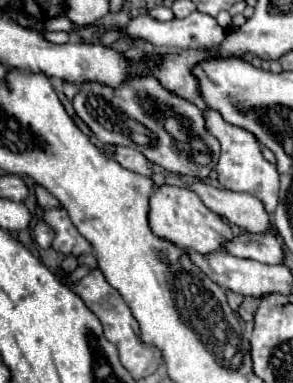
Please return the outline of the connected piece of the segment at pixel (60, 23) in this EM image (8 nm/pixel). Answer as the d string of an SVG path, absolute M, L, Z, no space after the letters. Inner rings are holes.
M61 16L61 18L53 18L53 20L47 20L47 30L63 30L63 32L71 32L73 28L73 22L67 20L67 16Z

